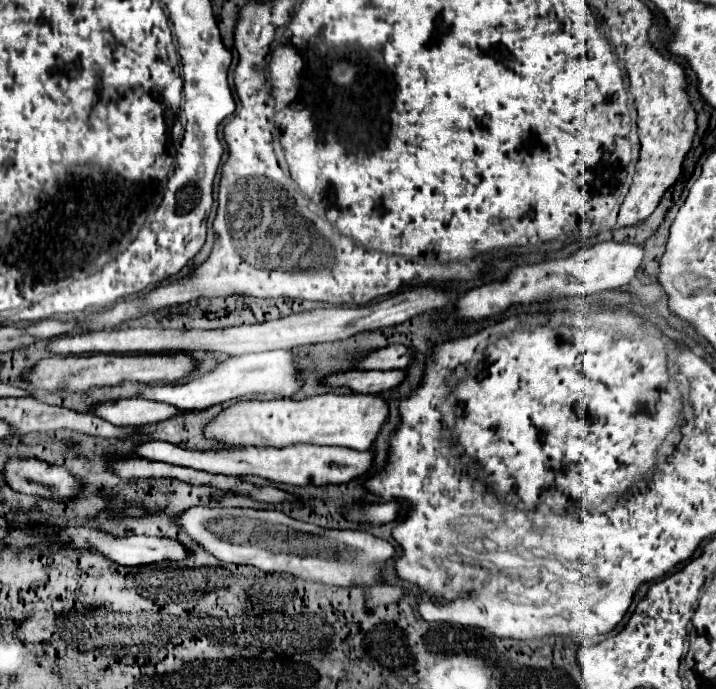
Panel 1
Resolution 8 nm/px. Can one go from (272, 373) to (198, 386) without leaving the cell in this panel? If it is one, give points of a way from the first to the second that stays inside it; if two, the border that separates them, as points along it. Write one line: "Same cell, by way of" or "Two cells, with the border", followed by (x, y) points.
Same cell, by way of (235, 381)

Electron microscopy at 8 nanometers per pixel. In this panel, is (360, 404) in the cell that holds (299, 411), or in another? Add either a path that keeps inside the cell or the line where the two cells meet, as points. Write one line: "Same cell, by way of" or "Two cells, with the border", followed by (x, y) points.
Same cell, by way of (344, 412)

